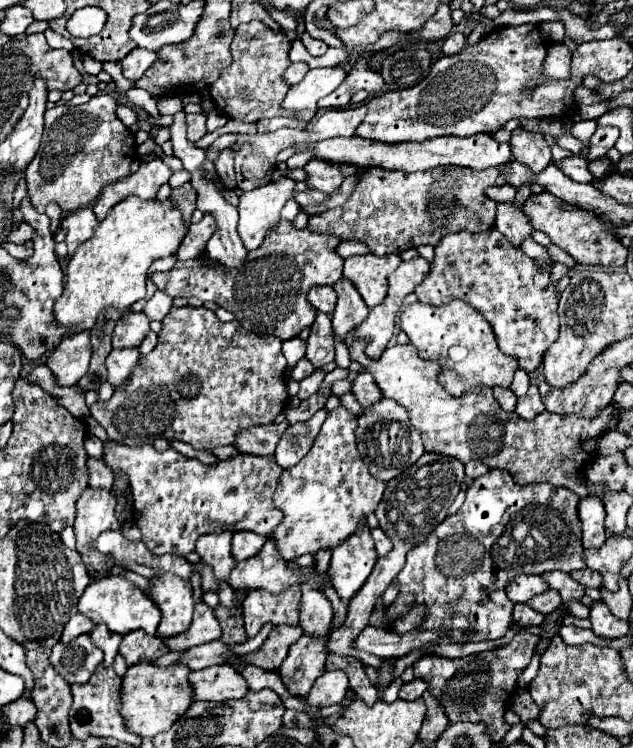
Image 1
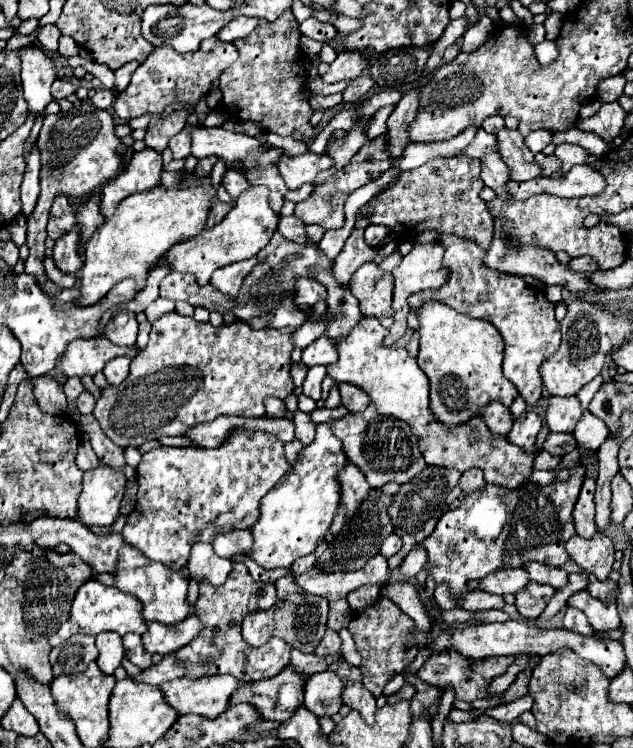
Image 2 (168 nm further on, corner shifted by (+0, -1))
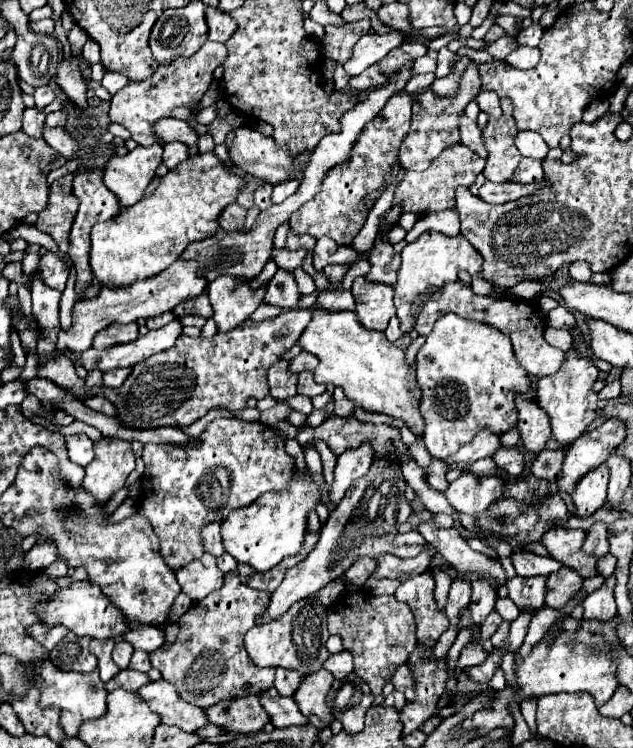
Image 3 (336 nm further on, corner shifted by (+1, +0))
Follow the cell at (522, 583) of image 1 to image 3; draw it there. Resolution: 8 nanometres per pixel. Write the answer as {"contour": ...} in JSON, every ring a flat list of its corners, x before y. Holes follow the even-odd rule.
{"contour":[[425,521,417,527,417,531,425,537,425,541,429,545,433,545,437,549,437,553,443,557,443,561,451,569,455,569,461,577,465,577,469,581,473,575,477,579,493,579,497,583,507,581,501,561,473,551,455,529,441,529,433,521]]}

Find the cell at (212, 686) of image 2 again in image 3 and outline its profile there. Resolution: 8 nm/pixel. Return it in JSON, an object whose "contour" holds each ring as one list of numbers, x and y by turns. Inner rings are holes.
{"contour":[[165,679,141,687,139,697,145,699,147,705,161,715,161,721,165,725,177,725,183,731,197,731,199,727,209,723,205,709,181,699,177,689]]}

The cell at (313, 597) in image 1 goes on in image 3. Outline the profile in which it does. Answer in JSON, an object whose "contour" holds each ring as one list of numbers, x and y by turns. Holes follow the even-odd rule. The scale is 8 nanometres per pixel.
{"contour":[[339,651,339,653,329,655,329,659,323,663,323,667,327,671,331,671,337,679,343,679,353,671,353,657,349,651]]}

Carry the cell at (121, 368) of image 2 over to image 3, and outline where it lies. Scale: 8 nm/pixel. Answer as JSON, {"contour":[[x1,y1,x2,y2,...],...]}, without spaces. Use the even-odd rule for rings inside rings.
{"contour":[[111,369,111,371,107,371,105,375,103,375,103,385,105,387,119,387,125,379,127,379,127,375,131,373,131,369]]}

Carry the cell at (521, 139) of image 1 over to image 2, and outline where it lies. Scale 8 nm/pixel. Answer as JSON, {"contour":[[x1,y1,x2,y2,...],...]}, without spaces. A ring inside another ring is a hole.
{"contour":[[502,128,496,134,496,140,498,140,498,152,504,164,508,164,508,170,512,172,512,180,522,182,540,176,540,168,534,160,534,154,526,148,524,136,518,130]]}

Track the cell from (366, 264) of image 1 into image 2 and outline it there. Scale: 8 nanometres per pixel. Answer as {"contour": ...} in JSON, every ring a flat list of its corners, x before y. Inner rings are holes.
{"contour":[[368,262,354,272,348,286,360,300,360,312,364,312,364,316,392,316,394,276,390,272,382,272,378,264]]}

